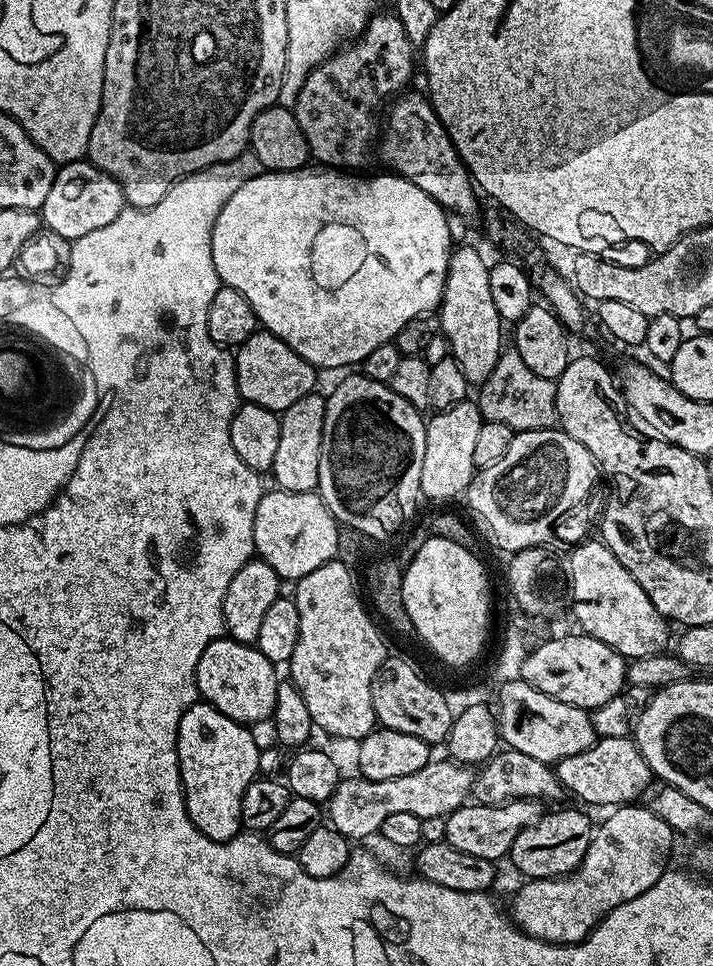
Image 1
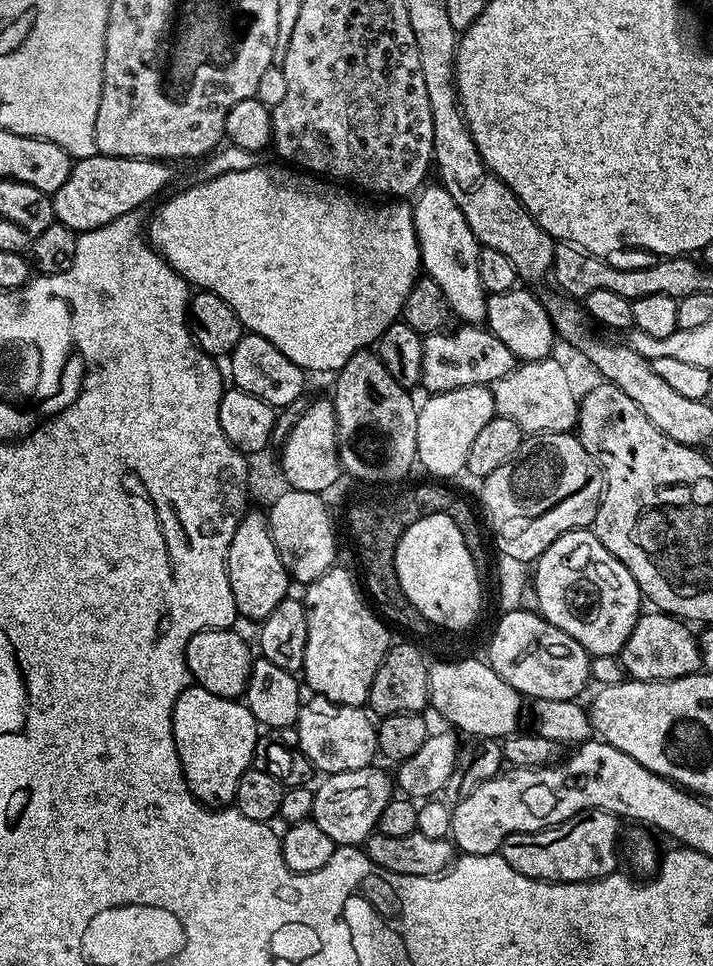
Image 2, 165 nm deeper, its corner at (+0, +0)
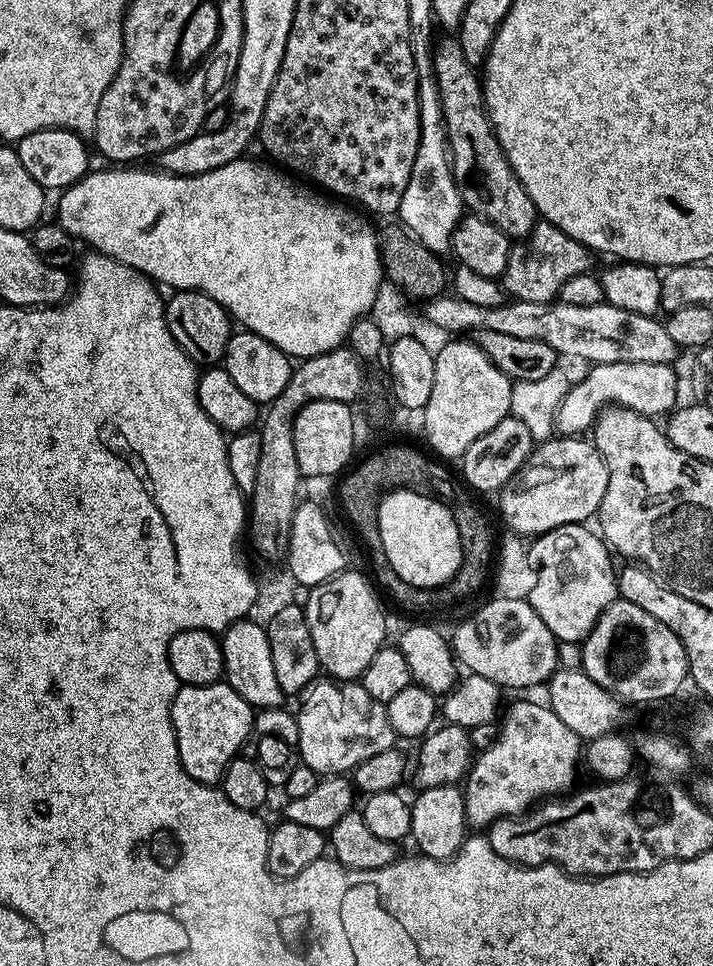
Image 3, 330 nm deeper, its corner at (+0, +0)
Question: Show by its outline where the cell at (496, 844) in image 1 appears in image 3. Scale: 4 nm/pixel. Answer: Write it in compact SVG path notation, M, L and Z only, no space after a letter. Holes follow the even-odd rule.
M516 700L507 708L503 709L495 742L473 759L462 784L466 818L472 830L487 830L503 816L521 815L549 798L567 793L576 780L576 767L582 764L580 736L547 703Z

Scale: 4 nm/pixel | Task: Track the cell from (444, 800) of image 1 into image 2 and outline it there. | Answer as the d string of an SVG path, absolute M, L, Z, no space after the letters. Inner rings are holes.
M377 766L346 770L325 775L320 788L315 789L316 797L312 807L311 820L330 834L337 846L360 846L377 831L376 823L382 818L382 810L394 798L394 780Z

